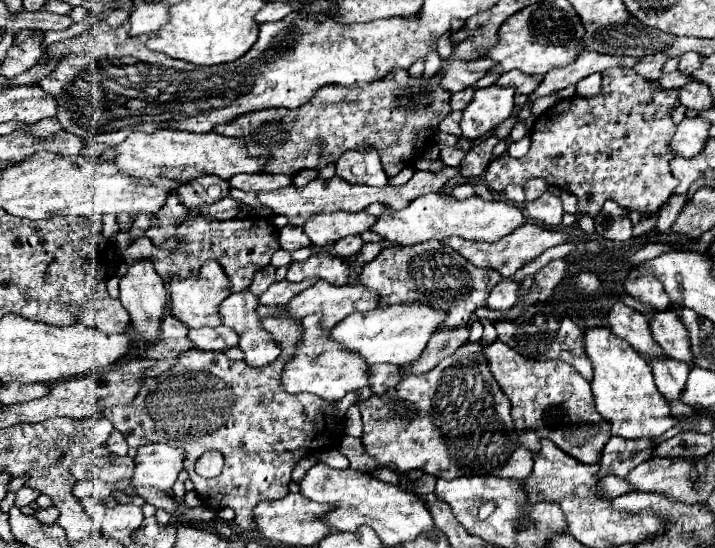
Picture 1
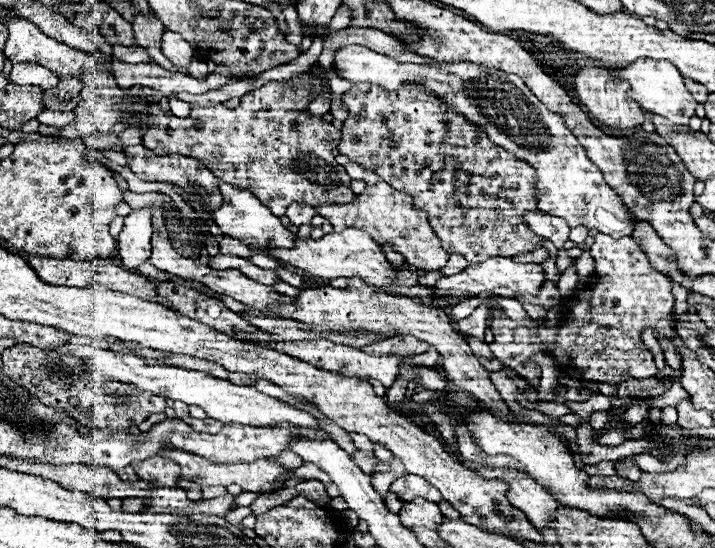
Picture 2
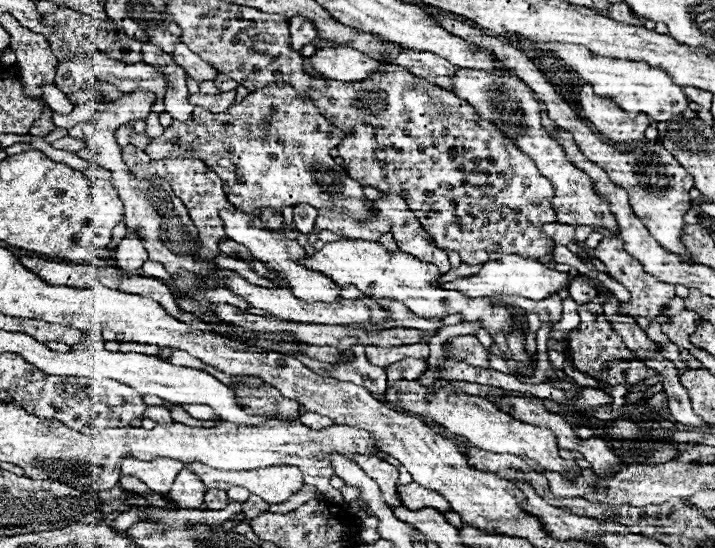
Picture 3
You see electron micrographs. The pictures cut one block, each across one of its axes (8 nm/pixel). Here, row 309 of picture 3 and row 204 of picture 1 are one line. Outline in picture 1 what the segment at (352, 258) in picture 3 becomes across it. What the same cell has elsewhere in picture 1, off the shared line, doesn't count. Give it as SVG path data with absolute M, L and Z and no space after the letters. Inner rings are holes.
M428 194L428 196L418 196L404 210L392 210L390 206L386 206L370 230L394 244L420 244L424 240L432 240L432 238L444 240L450 236L460 236L460 238L480 240L480 242L494 242L494 240L500 240L500 236L514 232L524 222L526 218L522 210L502 200L486 202L480 196L456 200L450 194Z

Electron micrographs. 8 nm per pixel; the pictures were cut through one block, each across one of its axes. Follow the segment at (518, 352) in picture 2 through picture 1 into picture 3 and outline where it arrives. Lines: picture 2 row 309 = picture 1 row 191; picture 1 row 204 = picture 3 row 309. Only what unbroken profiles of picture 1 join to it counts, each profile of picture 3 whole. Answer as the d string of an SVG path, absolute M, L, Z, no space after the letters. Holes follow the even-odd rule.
M604 238L604 240L592 250L592 256L598 258L600 262L604 262L606 268L608 268L608 276L614 276L614 278L616 278L622 286L626 286L626 290L632 294L632 300L630 300L630 302L620 304L620 312L626 314L626 316L632 316L632 318L644 316L644 318L652 320L654 316L662 314L666 302L676 296L672 284L658 282L654 276L648 276L648 274L642 270L642 264L624 252L624 244L622 244L622 240L618 240L618 238L610 238L610 240ZM596 296L592 302L578 306L578 314L582 318L582 322L580 322L578 330L572 330L568 336L568 350L570 350L572 362L576 364L576 368L580 372L590 374L612 386L618 386L618 384L630 386L630 384L636 384L636 382L642 382L642 380L654 376L656 370L644 366L642 360L634 360L630 350L624 348L624 342L620 340L620 336L616 336L616 332L612 330L610 322L606 322L606 316L602 310L604 300L606 300L604 296Z

